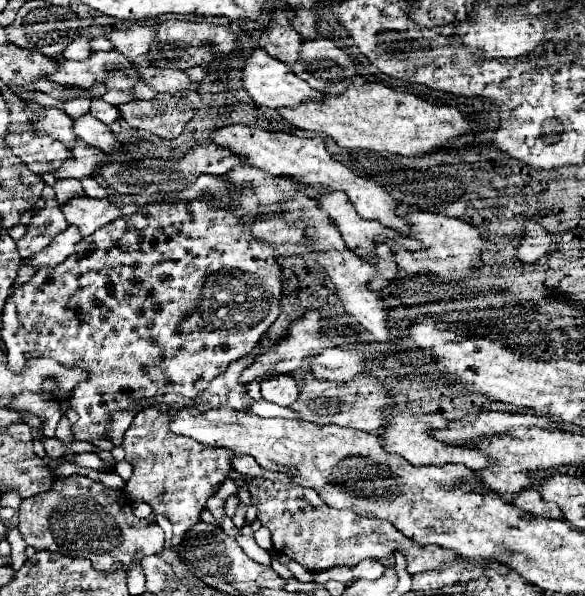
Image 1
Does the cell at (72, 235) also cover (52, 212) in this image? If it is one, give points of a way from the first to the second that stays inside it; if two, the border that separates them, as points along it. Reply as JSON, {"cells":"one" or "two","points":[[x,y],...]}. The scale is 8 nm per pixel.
{"cells":"two","points":[[31,259],[43,248],[50,245],[53,238],[57,234],[62,234],[70,225]]}

